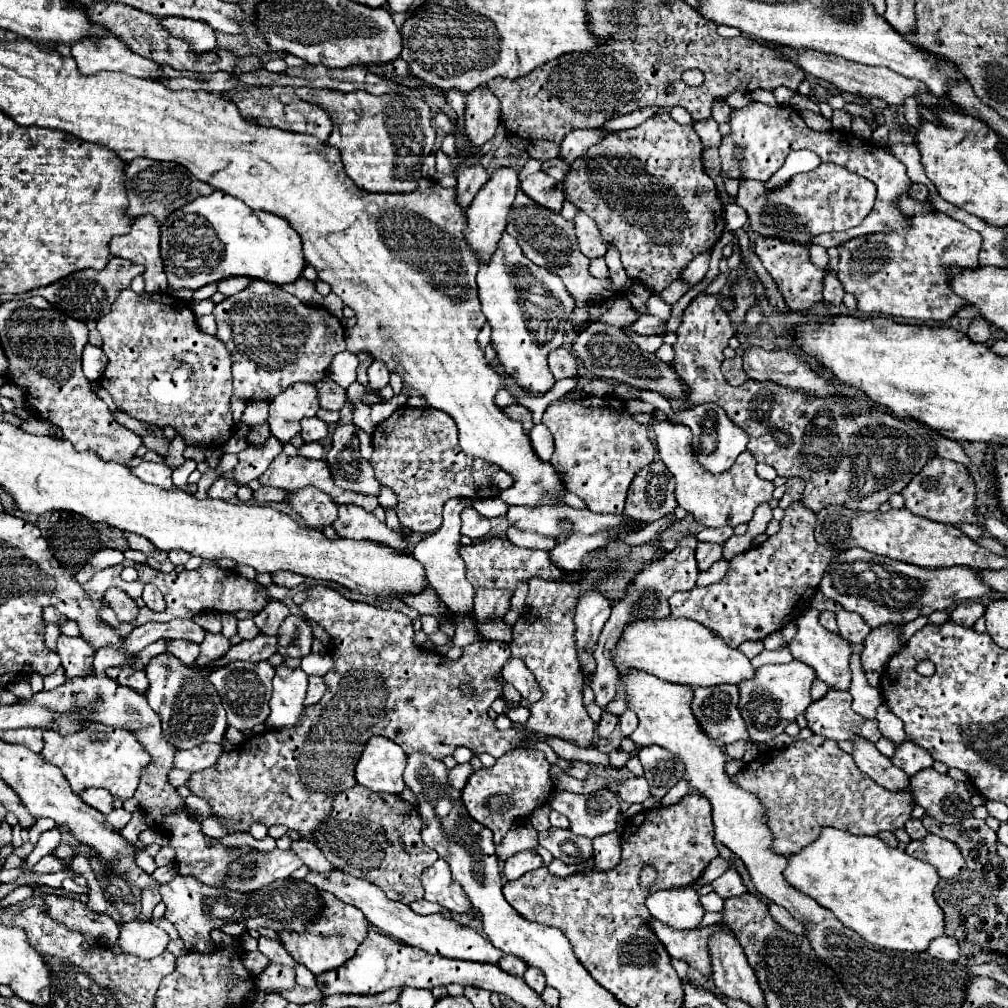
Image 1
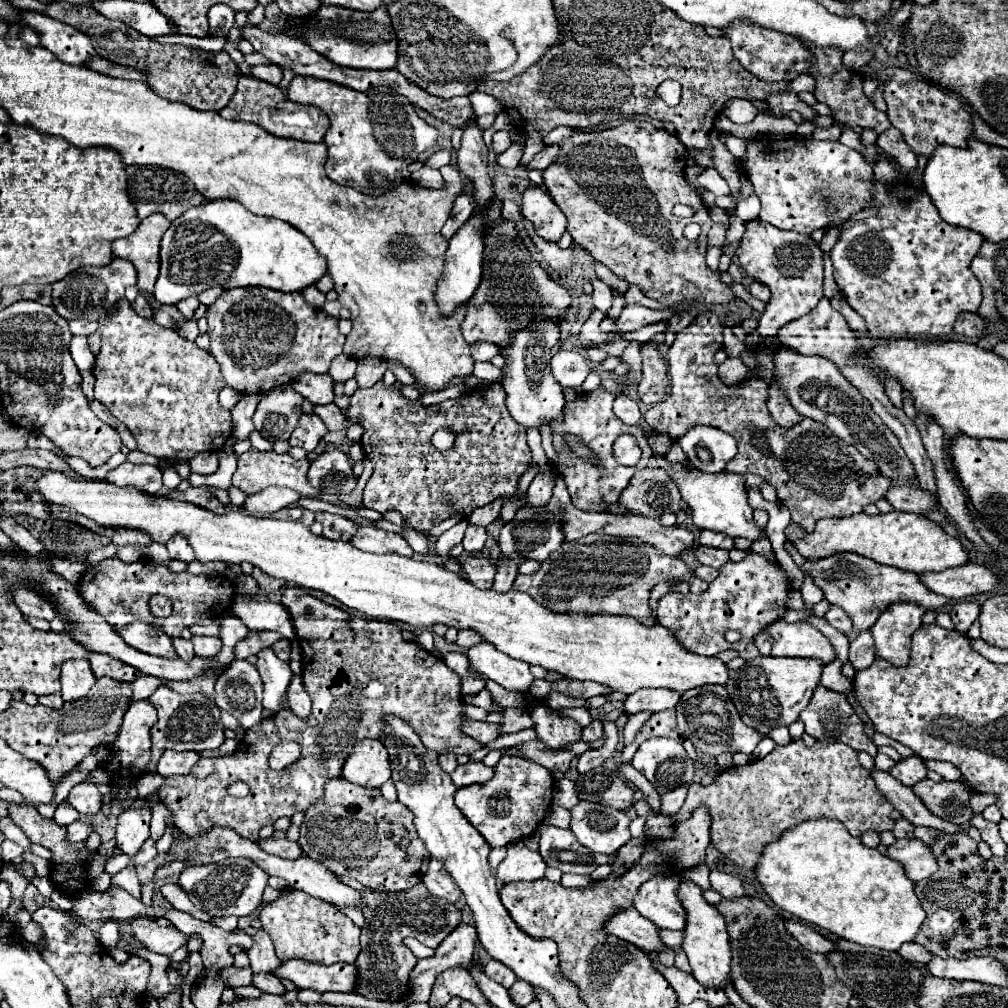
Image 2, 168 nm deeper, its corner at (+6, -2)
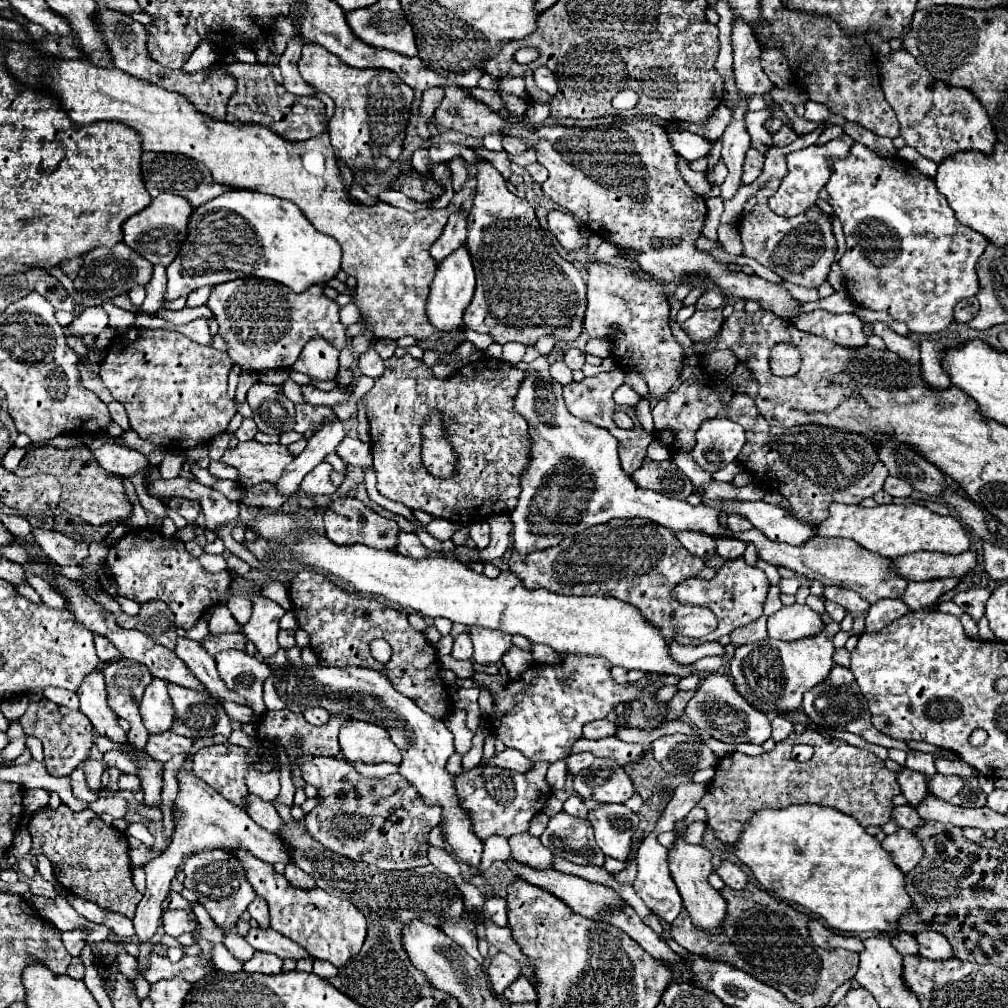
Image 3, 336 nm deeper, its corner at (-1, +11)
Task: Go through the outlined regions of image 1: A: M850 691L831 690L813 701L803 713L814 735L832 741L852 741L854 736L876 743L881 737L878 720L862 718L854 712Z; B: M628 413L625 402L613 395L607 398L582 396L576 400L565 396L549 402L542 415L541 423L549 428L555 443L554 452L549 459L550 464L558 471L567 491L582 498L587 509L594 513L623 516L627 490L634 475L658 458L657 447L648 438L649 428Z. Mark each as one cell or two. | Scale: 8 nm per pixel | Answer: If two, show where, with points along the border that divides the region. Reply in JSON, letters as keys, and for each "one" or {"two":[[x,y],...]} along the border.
{"A":"one","B":"one"}

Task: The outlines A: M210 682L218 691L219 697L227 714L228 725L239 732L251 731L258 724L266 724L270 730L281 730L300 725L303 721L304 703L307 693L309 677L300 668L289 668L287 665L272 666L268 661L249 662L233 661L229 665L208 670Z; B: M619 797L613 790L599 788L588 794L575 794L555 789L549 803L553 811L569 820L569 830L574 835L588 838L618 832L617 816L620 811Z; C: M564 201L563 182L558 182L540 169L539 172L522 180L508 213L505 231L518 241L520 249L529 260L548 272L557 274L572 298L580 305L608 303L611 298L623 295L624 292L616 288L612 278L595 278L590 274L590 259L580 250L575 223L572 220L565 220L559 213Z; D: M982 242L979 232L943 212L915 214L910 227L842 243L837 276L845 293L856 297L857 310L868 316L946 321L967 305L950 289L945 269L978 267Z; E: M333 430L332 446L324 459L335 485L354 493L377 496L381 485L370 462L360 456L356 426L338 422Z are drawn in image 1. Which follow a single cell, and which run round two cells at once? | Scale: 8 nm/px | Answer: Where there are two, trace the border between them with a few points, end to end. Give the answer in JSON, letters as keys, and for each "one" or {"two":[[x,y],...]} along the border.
{"A":{"two":[[275,666],[271,680],[272,690],[269,697],[270,711],[265,722]]},"B":"one","C":{"two":[[519,189],[535,202],[558,213]]},"D":"one","E":"one"}

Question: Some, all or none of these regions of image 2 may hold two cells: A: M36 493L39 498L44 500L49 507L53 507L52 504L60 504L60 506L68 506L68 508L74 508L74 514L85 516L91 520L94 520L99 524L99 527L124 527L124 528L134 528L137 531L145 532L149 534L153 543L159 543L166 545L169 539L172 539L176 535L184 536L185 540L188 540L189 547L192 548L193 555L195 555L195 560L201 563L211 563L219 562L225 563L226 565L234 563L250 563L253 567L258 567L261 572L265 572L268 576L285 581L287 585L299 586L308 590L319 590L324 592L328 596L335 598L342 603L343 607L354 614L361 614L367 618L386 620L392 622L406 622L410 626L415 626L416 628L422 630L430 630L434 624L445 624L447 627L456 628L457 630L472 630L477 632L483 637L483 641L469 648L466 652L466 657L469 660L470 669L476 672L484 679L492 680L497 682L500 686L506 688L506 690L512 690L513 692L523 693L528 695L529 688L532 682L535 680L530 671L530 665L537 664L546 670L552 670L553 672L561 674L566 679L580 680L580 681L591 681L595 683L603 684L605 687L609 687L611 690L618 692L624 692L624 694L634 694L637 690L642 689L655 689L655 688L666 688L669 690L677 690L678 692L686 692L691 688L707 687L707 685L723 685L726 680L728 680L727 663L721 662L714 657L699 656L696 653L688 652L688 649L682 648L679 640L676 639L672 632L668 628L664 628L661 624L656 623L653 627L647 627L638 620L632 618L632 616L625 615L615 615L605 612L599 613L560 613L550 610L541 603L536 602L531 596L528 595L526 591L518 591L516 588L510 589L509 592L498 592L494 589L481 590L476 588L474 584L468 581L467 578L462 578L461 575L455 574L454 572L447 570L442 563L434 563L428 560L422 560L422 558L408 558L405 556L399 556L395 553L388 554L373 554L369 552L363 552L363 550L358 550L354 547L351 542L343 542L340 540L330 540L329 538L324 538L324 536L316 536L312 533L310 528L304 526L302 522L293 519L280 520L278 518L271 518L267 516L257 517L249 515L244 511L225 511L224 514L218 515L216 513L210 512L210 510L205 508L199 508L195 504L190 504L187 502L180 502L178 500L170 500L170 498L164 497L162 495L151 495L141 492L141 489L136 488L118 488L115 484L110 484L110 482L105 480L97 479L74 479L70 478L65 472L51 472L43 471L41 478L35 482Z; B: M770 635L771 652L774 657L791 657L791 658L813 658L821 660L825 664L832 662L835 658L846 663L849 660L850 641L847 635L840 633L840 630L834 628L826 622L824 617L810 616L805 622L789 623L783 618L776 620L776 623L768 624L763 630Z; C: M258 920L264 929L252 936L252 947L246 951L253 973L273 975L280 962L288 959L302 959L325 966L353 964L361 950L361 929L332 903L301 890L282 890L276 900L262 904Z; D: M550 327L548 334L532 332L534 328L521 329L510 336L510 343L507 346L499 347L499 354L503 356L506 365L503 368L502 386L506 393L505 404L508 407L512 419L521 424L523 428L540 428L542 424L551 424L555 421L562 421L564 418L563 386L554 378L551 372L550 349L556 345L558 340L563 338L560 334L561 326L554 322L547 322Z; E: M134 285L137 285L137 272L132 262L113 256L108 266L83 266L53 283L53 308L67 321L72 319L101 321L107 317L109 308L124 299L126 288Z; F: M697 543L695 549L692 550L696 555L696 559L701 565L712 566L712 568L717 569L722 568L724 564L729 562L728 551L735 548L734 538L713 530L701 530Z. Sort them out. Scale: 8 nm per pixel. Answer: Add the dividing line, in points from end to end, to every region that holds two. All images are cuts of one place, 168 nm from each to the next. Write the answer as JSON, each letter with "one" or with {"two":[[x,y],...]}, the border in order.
{"A":{"two":[[483,641],[490,643],[504,653],[521,659],[529,665]]},"B":{"two":[[806,622],[811,623],[827,639],[834,650],[835,657]]},"C":{"two":[[263,930],[269,935],[275,954],[281,960]]},"D":"one","E":"one","F":{"two":[[698,544],[713,547],[727,551]]}}

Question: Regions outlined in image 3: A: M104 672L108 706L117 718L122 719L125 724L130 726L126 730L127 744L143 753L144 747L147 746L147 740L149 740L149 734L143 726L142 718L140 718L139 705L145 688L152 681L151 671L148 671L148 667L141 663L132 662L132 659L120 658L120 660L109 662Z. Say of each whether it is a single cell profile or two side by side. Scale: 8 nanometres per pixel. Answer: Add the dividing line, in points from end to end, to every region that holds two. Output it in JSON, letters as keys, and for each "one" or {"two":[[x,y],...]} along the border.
{"A":"one"}

